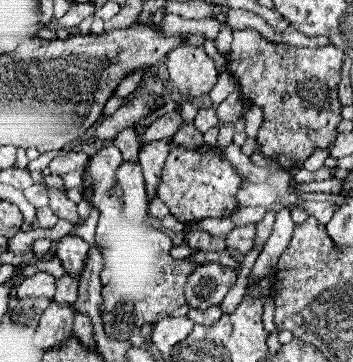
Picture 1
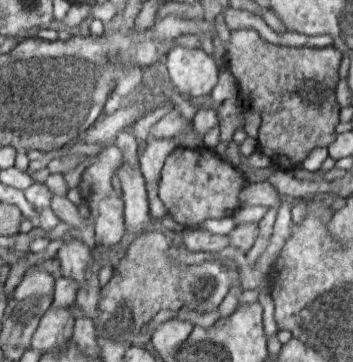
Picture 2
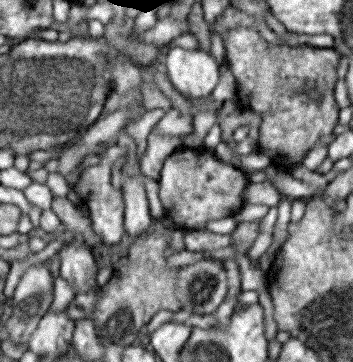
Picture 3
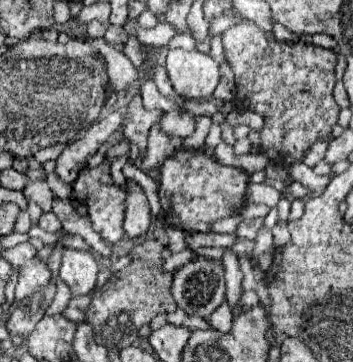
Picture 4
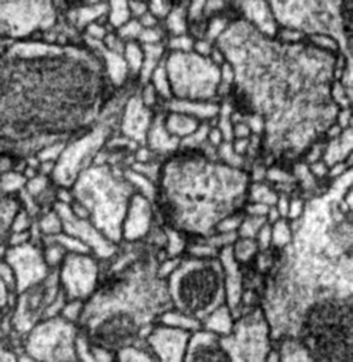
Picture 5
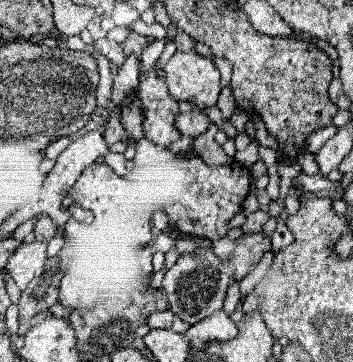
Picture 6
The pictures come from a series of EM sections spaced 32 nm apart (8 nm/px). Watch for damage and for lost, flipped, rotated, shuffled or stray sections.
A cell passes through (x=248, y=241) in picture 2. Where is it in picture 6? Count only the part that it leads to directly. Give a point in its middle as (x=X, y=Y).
(x=255, y=221)

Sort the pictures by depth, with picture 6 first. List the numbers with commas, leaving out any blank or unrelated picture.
6, 5, 4, 3, 2, 1

